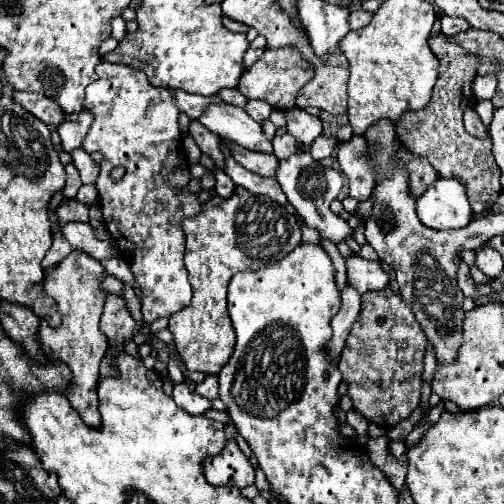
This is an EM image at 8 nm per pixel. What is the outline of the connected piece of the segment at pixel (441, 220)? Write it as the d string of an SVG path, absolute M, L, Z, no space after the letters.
M442 177L416 201L416 211L420 221L436 231L466 227L474 217L464 187Z

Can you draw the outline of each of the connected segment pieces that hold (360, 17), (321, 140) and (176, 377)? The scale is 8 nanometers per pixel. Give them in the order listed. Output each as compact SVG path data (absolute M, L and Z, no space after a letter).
M364 9L354 11L354 13L350 15L350 29L362 29L362 27L366 27L366 25L372 21L372 15L374 15L374 13L364 11Z
M322 133L322 135L318 135L316 139L314 139L314 143L310 145L312 147L312 157L316 159L316 161L320 161L320 159L326 159L326 157L330 157L332 155L332 151L334 151L334 147L336 147L336 137L334 135L328 135L328 133Z
M172 355L168 359L168 373L170 373L170 379L174 383L182 383L184 381L184 375L182 375L182 369L180 369L180 361L176 357L172 357Z

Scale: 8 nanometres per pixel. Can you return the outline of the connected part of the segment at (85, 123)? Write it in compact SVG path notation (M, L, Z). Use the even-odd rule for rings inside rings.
M88 111L64 117L64 121L58 125L58 135L62 139L62 147L66 153L72 153L82 145L82 139L86 137L90 123L92 123L92 113Z

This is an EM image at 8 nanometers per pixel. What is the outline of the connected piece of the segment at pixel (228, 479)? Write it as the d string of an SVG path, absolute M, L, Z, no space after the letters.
M228 439L222 453L204 461L204 475L210 485L232 485L248 487L254 485L254 467L248 457L240 451L234 439Z

